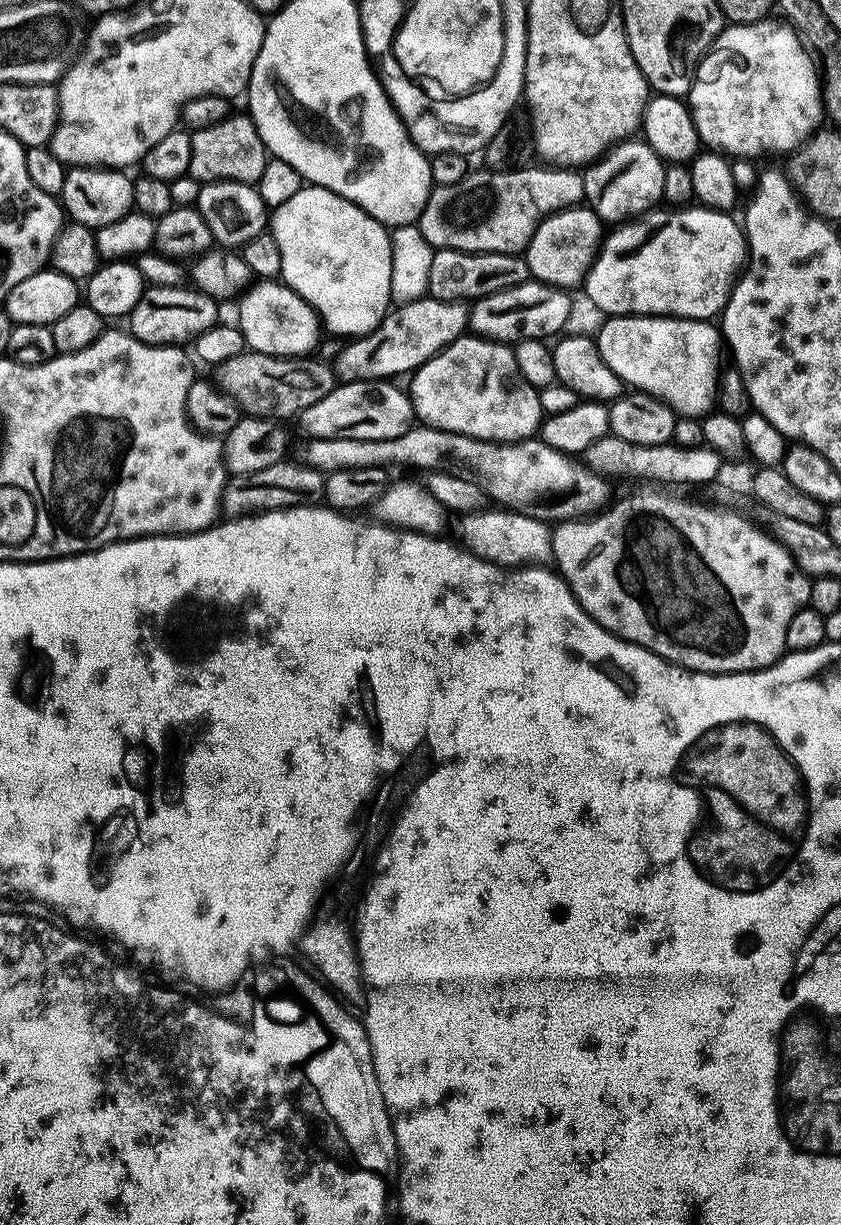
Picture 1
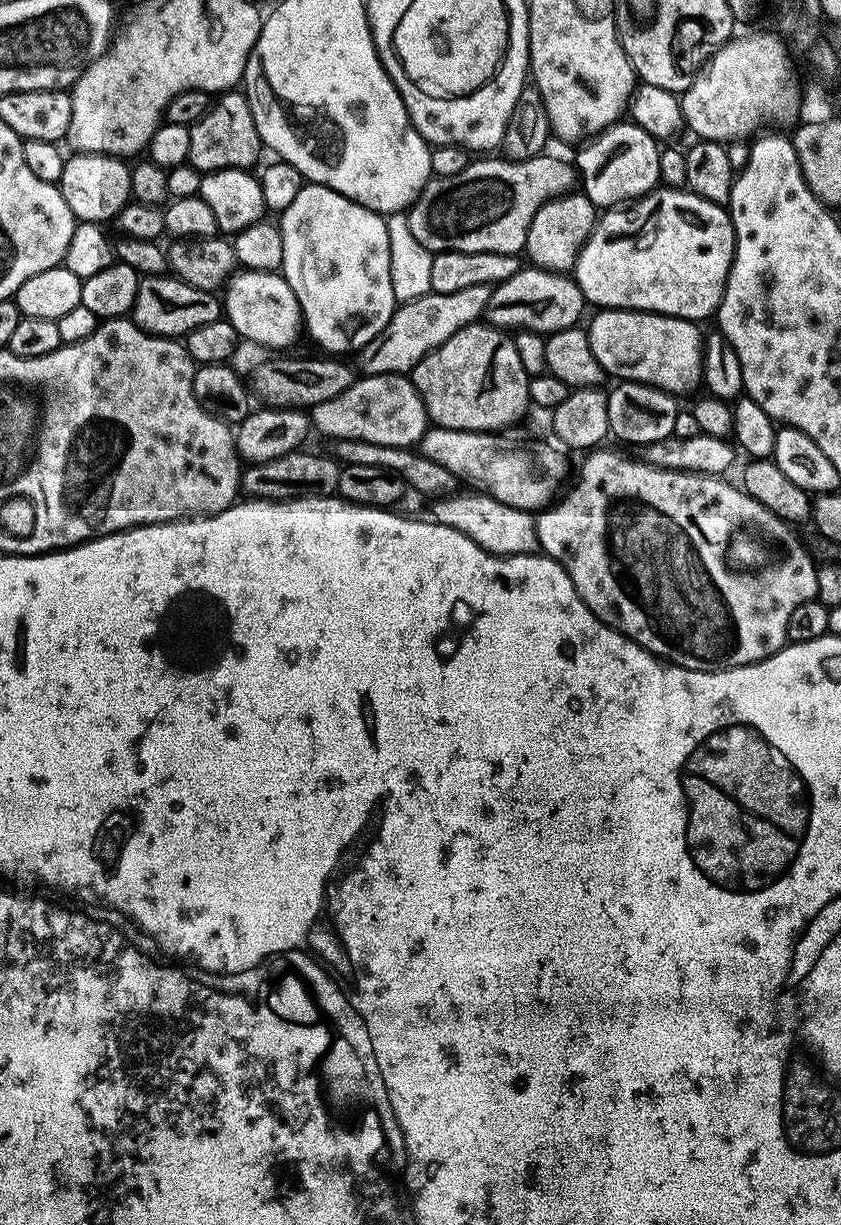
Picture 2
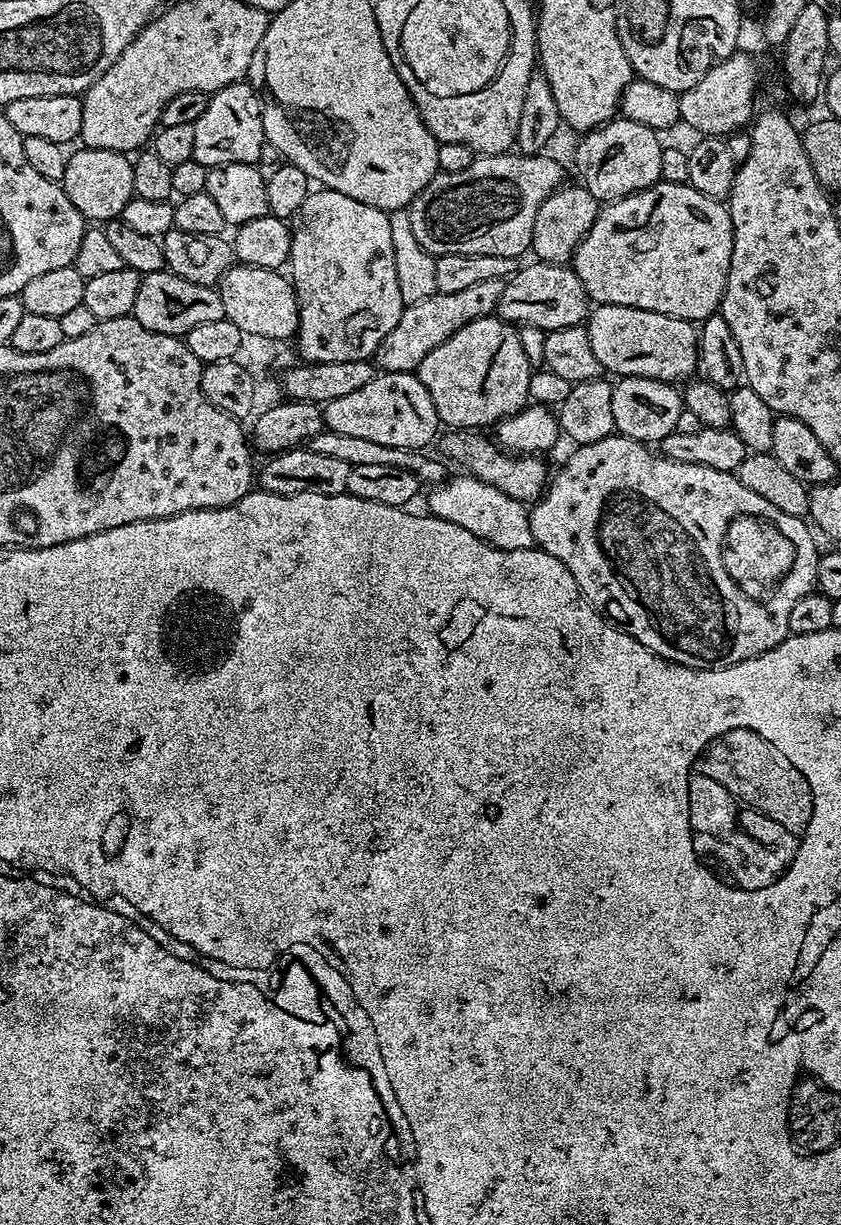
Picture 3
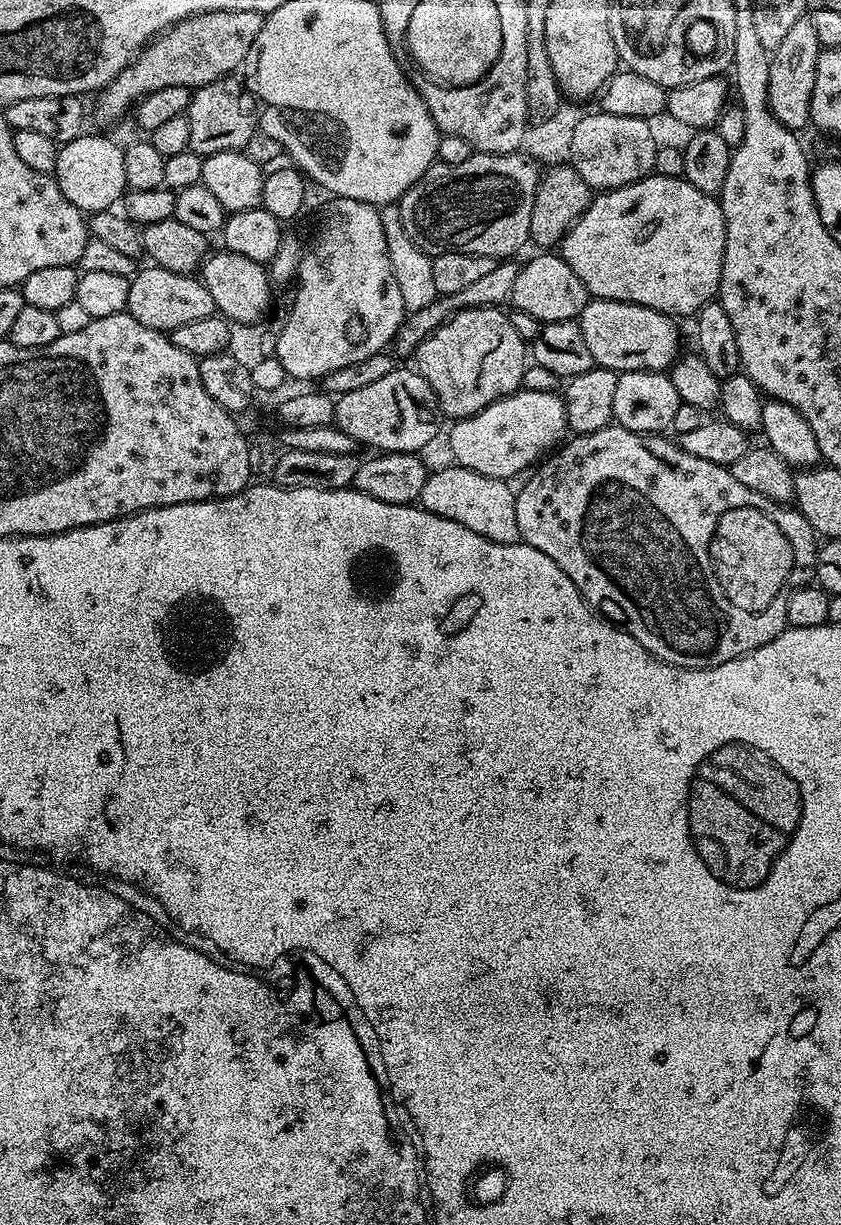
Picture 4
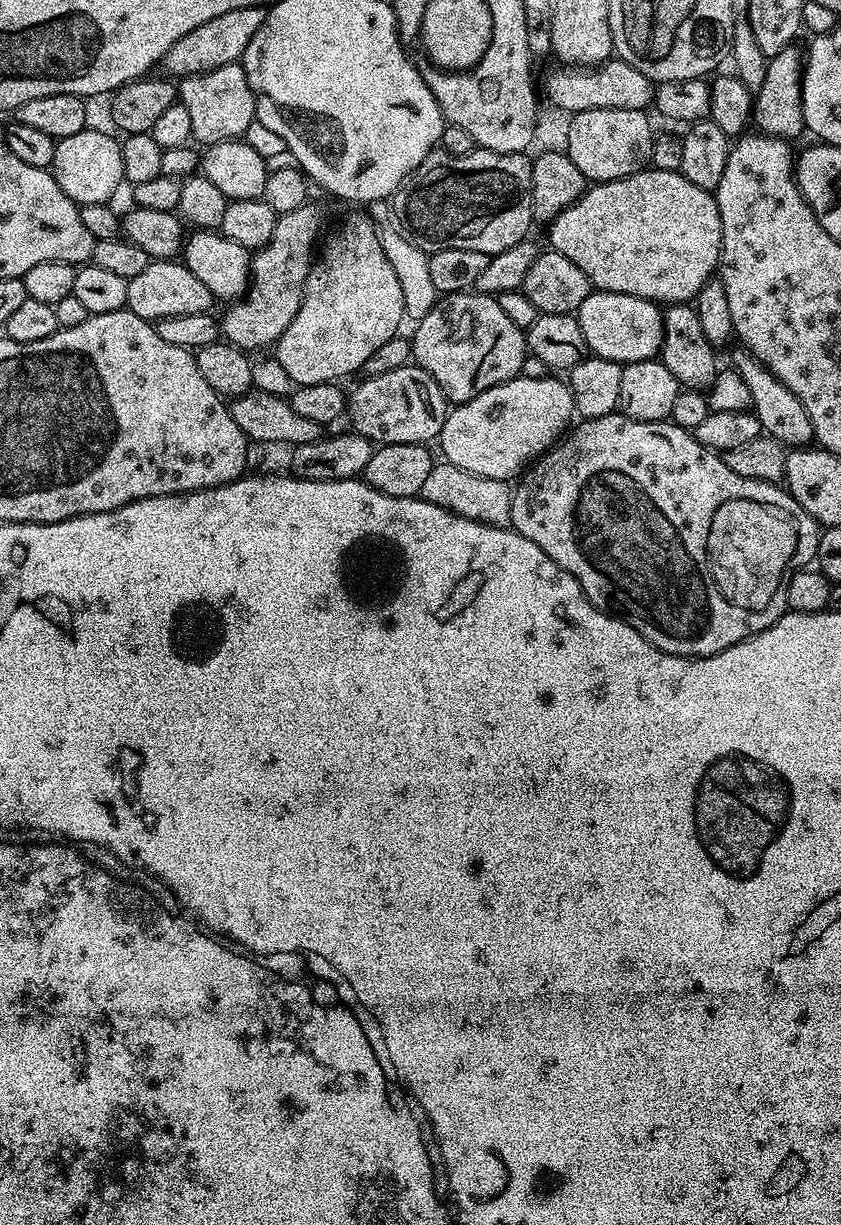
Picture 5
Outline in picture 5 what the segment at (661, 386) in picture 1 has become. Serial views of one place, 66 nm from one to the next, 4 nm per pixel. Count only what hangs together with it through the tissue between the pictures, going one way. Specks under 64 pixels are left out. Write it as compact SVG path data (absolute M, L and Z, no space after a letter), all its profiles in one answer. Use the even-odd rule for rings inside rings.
M592 290L582 302L580 311L575 313L575 318L582 326L582 338L586 338L591 355L622 366L659 357L664 337L664 315L655 300Z

